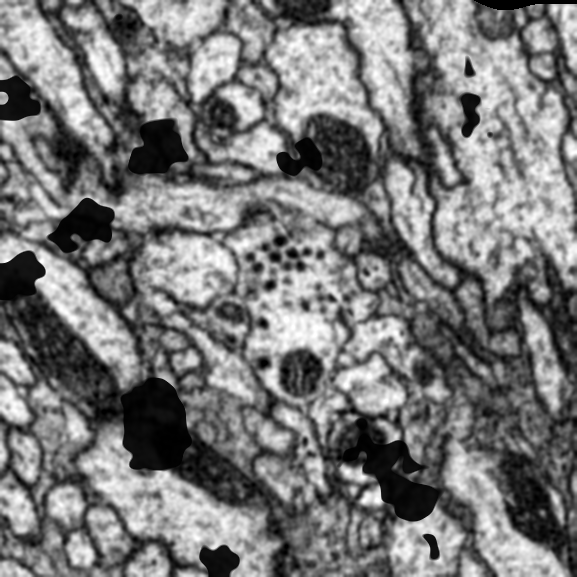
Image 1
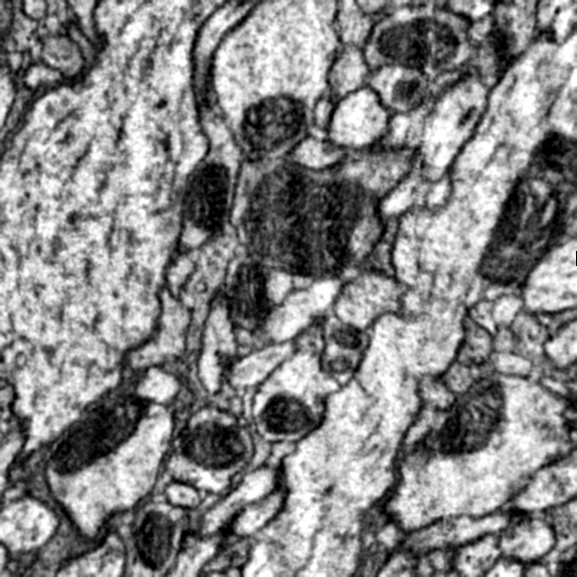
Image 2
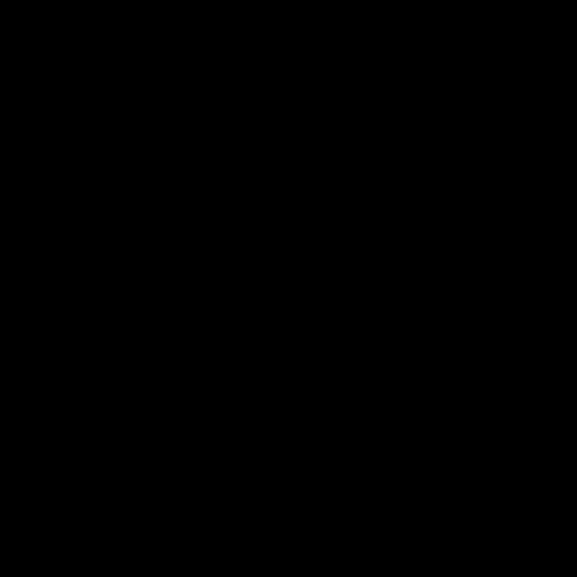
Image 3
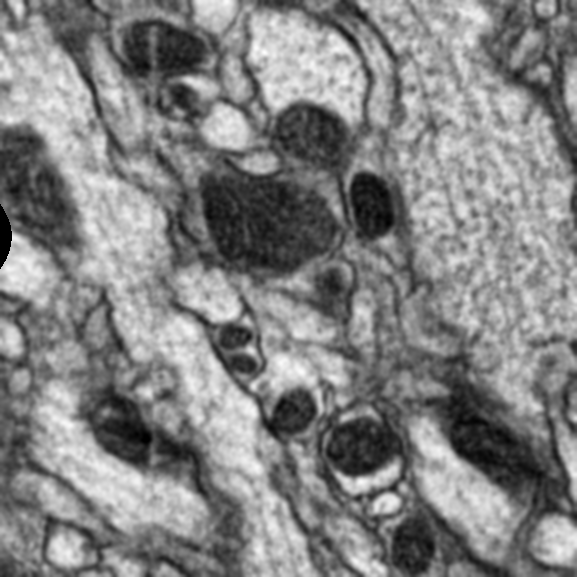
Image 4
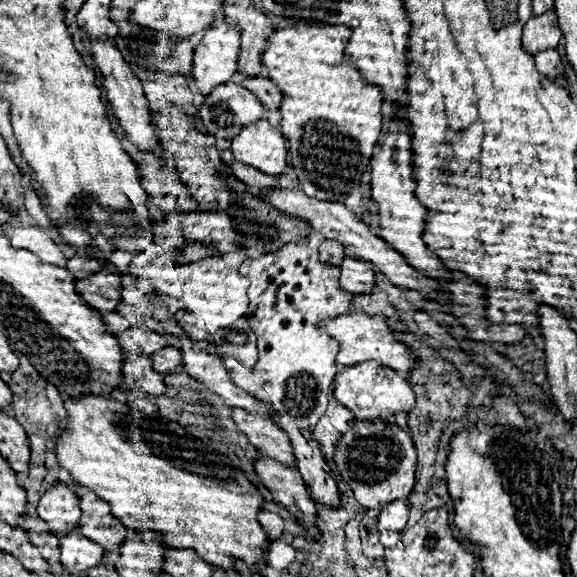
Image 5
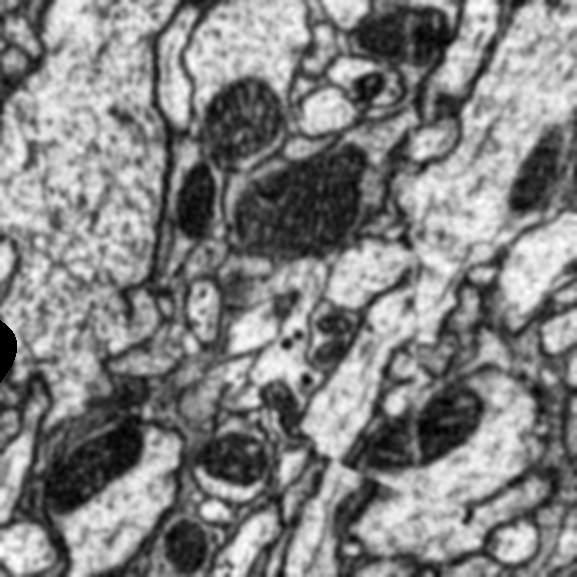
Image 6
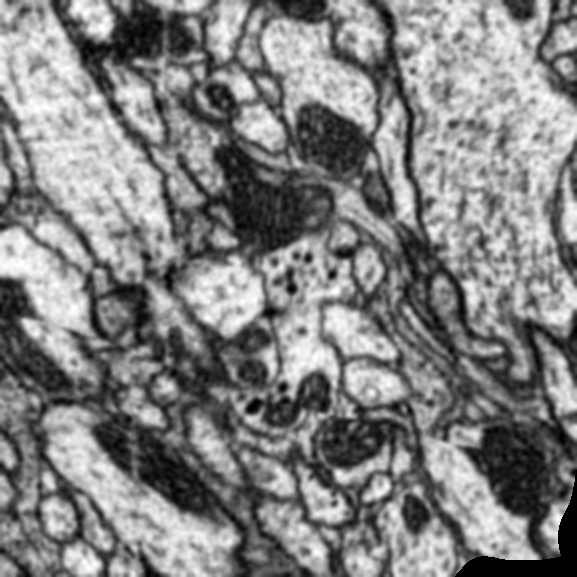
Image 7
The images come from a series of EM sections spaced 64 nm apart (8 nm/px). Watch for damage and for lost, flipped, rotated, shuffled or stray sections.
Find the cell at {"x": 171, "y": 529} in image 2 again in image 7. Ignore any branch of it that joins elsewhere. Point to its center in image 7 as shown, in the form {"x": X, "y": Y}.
{"x": 422, "y": 551}

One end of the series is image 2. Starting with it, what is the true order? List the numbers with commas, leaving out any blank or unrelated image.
2, 4, 6, 7, 5, 1

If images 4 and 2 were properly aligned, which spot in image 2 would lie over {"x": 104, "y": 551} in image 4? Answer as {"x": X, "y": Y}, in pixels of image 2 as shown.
{"x": 493, "y": 539}

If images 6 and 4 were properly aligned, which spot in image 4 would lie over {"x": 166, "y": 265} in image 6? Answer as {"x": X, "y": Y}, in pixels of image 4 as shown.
{"x": 404, "y": 257}

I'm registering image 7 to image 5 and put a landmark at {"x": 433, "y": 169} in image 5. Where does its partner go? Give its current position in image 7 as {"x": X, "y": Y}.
{"x": 430, "y": 153}

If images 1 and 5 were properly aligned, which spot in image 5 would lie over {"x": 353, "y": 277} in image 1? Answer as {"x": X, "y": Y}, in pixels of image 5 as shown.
{"x": 337, "y": 277}

